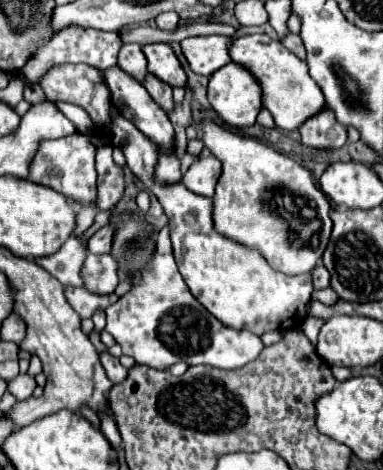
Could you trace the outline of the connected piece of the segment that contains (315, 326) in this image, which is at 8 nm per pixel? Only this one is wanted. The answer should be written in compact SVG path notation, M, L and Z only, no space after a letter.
M308 315L306 317L306 321L302 323L302 331L306 333L306 337L316 345L316 335L318 335L318 331L320 331L320 325L322 325L324 321L322 319L318 319L318 317L314 317L314 315Z

